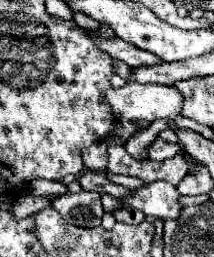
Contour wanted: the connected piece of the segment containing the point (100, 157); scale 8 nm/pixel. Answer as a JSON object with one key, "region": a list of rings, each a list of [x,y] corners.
{"region":[[[98,141],[82,151],[82,161],[84,161],[84,167],[88,169],[94,169],[94,171],[106,169],[106,159],[108,159],[108,153],[106,153],[104,141]]]}

